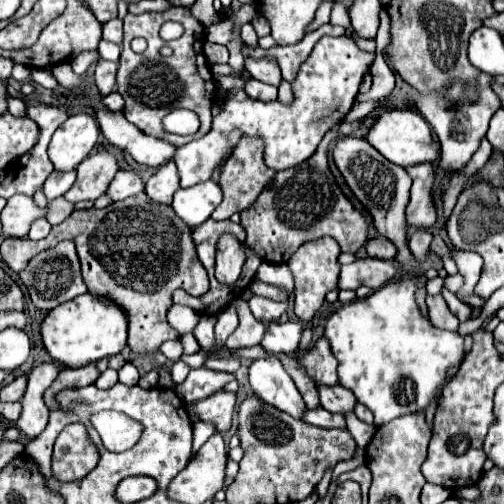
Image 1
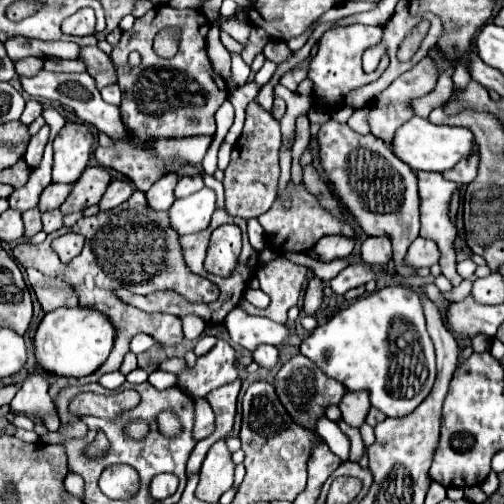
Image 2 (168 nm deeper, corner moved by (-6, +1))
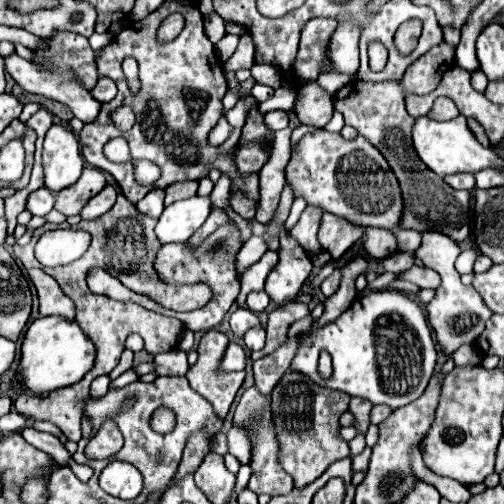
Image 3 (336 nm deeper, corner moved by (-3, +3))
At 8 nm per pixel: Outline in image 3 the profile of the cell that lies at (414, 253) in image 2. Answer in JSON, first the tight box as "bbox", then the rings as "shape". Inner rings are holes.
{"bbox":[383,252,413,274],"shape":[[[399,252],[399,254],[393,254],[389,258],[383,260],[383,268],[387,272],[393,272],[393,274],[399,274],[399,272],[405,272],[413,266],[413,254],[411,252]]]}

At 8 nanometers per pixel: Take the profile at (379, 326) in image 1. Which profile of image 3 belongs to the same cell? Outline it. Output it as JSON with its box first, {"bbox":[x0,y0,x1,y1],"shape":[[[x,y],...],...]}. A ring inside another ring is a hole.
{"bbox":[289,290,437,408],"shape":[[[379,290],[359,296],[349,310],[331,324],[303,334],[289,370],[309,376],[323,388],[347,392],[373,404],[401,408],[423,394],[433,376],[435,358],[437,352],[431,330],[419,304],[403,292]],[[323,350],[329,352],[333,360],[333,376],[329,380],[317,374],[317,358]]]}

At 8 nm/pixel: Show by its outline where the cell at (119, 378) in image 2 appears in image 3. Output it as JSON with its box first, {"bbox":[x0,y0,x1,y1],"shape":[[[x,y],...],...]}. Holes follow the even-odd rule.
{"bbox":[91,376,109,396],"shape":[[[99,376],[99,378],[95,378],[93,380],[93,384],[91,384],[91,396],[103,396],[107,390],[109,390],[109,376]]]}

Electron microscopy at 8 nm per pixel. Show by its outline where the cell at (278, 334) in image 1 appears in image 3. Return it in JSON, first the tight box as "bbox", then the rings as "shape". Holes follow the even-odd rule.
{"bbox":[229,308,259,336],"shape":[[[237,308],[237,310],[231,314],[229,324],[231,324],[233,334],[243,336],[249,328],[257,326],[257,324],[259,324],[259,320],[257,320],[257,316],[255,316],[251,310],[247,310],[247,308]]]}

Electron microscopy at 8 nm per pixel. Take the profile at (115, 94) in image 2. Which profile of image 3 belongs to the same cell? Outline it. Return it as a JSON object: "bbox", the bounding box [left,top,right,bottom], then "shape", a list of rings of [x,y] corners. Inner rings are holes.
{"bbox":[91,78,117,102],"shape":[[[99,78],[97,86],[91,90],[91,96],[99,102],[109,102],[111,98],[115,98],[115,92],[117,92],[117,86],[111,78]]]}

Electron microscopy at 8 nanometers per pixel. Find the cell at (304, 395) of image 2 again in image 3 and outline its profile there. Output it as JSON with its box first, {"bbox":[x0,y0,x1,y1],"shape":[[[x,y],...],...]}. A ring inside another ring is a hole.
{"bbox":[271,372,351,488],"shape":[[[285,372],[271,394],[271,412],[279,440],[279,464],[293,476],[295,488],[317,480],[333,462],[349,456],[347,442],[339,436],[339,416],[349,408],[351,396],[327,390],[297,372]]]}

